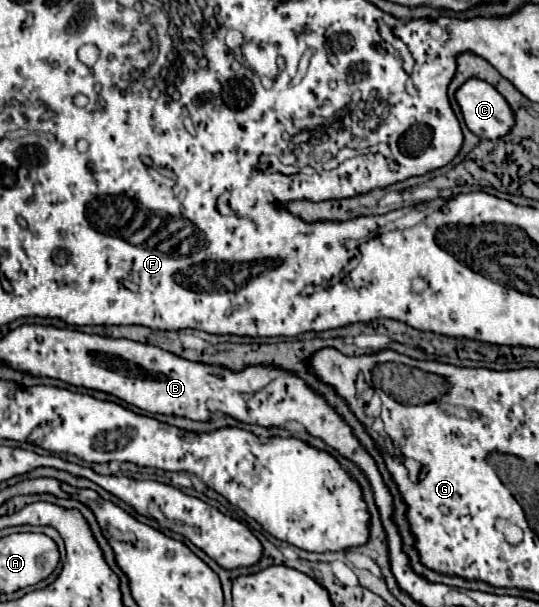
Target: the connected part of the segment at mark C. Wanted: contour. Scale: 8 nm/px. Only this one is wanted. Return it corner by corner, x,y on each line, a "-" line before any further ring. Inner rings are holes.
480,78
466,80
456,90
456,102
466,126
480,138
496,140
510,132
514,120
504,96

